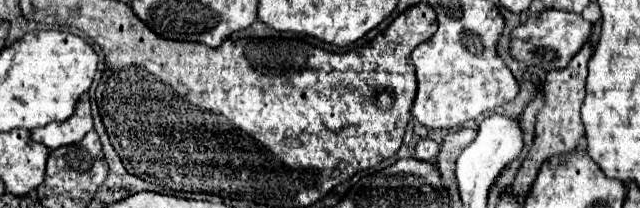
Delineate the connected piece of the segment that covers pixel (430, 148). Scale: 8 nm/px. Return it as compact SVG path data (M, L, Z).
M419 140L417 142L417 148L415 148L415 158L433 162L437 158L437 154L439 154L439 146L441 144L437 144L433 140Z

